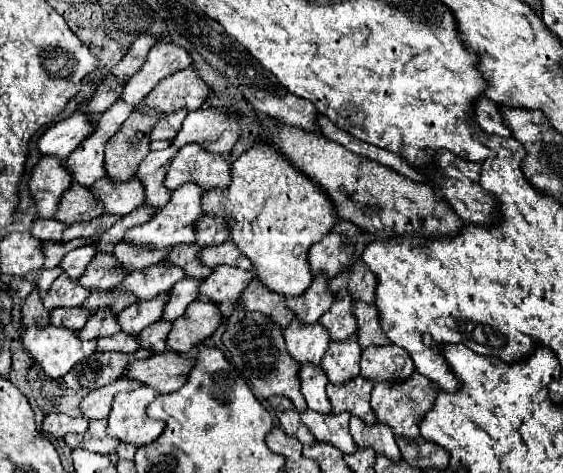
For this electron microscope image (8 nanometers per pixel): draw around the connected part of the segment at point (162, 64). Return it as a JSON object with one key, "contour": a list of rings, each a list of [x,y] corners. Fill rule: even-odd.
{"contour":[[[164,42],[156,44],[148,52],[148,58],[142,64],[142,68],[126,82],[124,92],[120,94],[118,100],[132,104],[132,106],[140,104],[162,78],[174,72],[180,72],[182,68],[188,68],[190,62],[192,58],[188,56],[184,48],[174,46],[174,44],[164,44]]]}

